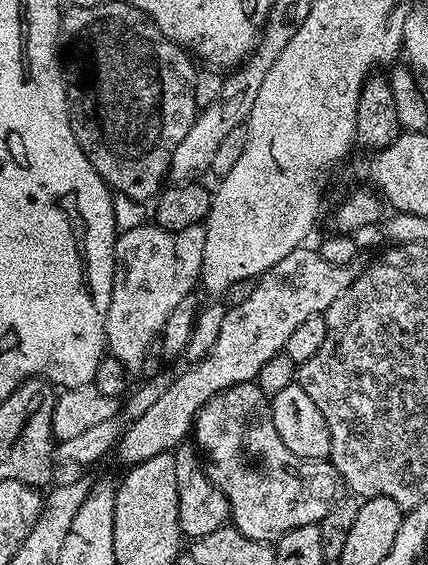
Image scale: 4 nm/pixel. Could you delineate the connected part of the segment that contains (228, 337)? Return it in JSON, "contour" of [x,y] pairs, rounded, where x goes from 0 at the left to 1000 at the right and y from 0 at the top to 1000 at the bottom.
{"contour":[[[701,435],[685,441],[647,471],[596,496],[596,512],[563,542],[530,545],[516,570],[516,591],[498,605],[498,619],[477,637],[449,642],[439,658],[411,664],[395,690],[329,740],[304,745],[273,779],[273,802],[287,825],[348,818],[367,804],[386,804],[418,791],[439,777],[456,738],[509,694],[556,680],[589,678],[610,648],[647,625],[664,621],[675,591],[713,570],[713,563],[762,554],[787,527],[829,496],[834,481],[820,471],[778,471],[759,464],[734,437]]]}

